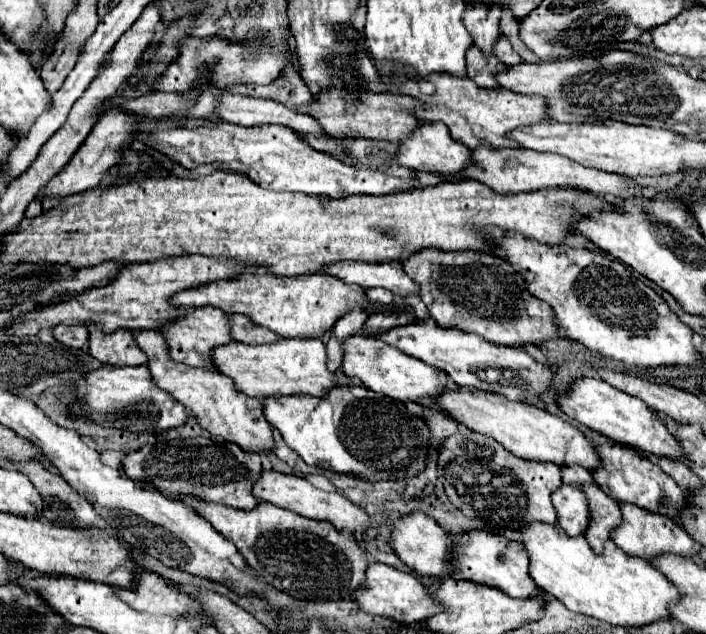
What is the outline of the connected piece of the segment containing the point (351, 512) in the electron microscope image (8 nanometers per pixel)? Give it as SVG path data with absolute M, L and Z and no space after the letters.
M262 471L258 481L252 487L252 495L264 503L272 503L276 507L282 509L290 509L298 515L304 515L308 519L318 519L318 521L330 521L338 531L340 529L348 529L352 531L356 537L364 535L366 525L370 525L370 517L360 511L360 507L356 507L354 503L350 503L348 499L344 499L338 493L328 493L322 491L318 487L314 487L310 481L306 481L304 477L296 477L296 475L284 475L278 471Z

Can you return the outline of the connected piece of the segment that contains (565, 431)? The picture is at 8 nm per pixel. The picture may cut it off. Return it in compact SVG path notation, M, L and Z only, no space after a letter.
M448 387L436 399L438 407L454 417L458 423L466 425L472 431L484 433L498 443L502 443L514 455L522 459L536 459L536 461L550 461L556 465L582 465L584 469L592 471L598 467L598 453L594 445L570 423L562 421L560 417L538 409L528 403L510 401L504 395L482 391L482 389L468 389L468 387Z

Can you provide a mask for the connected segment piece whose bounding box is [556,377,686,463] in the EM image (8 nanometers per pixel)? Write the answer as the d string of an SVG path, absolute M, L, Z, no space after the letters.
M594 377L576 379L564 395L556 397L556 403L558 403L560 411L564 411L570 419L574 419L606 437L612 437L614 441L618 441L622 445L628 445L640 453L654 453L654 455L662 455L662 457L686 463L680 443L668 433L666 425L656 417L656 413L652 409L648 409L648 405L644 401L640 401L624 391L618 391L616 387L608 385L602 379L594 379Z

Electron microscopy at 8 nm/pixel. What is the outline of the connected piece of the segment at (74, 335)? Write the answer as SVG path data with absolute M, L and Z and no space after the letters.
M58 325L52 329L52 335L60 343L64 343L66 347L72 347L72 349L82 349L88 343L88 327L86 325L78 325L78 327Z

